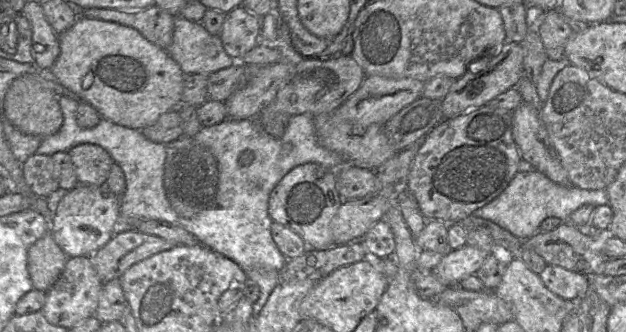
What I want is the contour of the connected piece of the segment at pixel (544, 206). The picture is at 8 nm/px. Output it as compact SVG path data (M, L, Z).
M523 161L521 170L516 173L505 190L472 215L490 220L525 241L537 233L541 223L549 217L560 218L564 222L583 205L597 207L608 204L609 196L606 189L585 190L573 185L559 185Z

